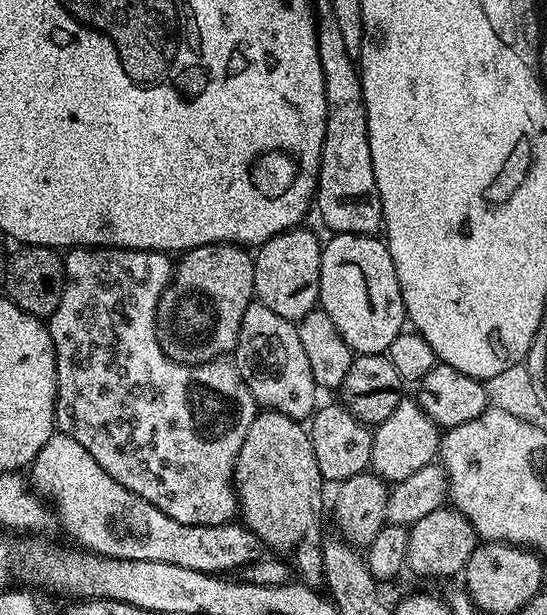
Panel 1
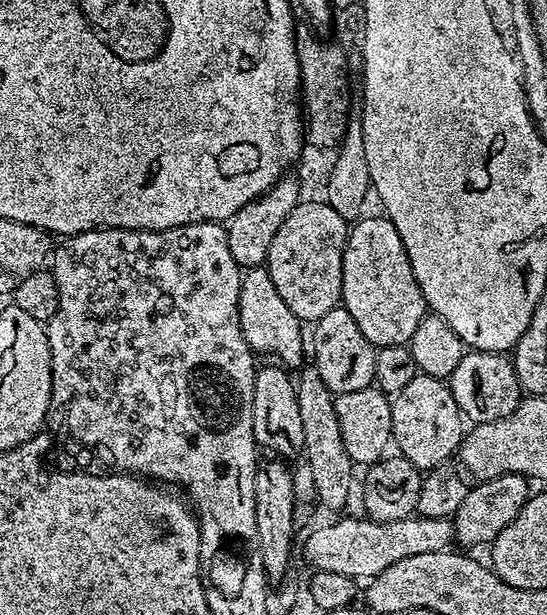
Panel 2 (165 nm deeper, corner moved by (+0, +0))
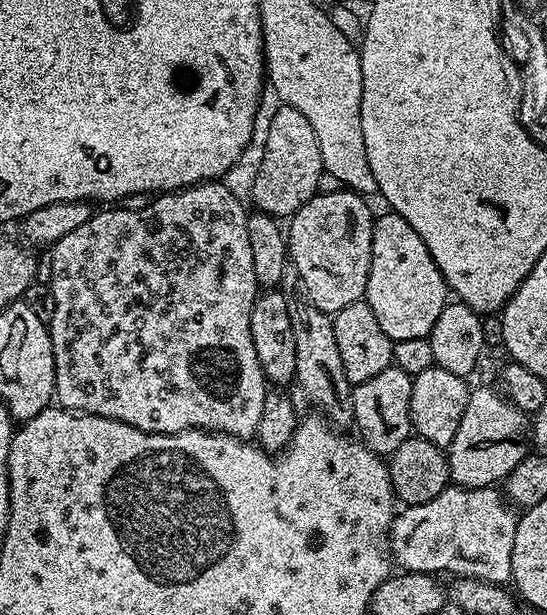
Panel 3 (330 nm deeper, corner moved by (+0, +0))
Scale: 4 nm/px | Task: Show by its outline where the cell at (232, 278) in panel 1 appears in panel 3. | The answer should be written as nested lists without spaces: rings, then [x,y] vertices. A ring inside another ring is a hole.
[[[281,104],[274,118],[270,119],[265,157],[254,179],[250,197],[251,207],[268,216],[291,218],[310,198],[320,192],[319,179],[325,170],[322,153],[318,151],[318,137],[310,127],[310,121],[294,106]]]

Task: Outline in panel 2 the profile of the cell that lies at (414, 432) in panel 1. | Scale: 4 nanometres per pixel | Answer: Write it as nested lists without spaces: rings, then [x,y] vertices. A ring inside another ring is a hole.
[[[417,375],[391,397],[392,440],[394,448],[421,470],[436,470],[457,455],[466,435],[466,421],[460,415],[447,383],[438,378]]]

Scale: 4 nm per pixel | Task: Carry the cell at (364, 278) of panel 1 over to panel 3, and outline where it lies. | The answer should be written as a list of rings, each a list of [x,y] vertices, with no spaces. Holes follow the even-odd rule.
[[[388,210],[385,213],[385,216],[377,215],[374,220],[370,274],[364,299],[368,301],[370,310],[374,310],[378,326],[386,330],[393,342],[426,338],[434,322],[438,322],[438,314],[442,314],[444,305],[449,303],[450,289],[414,226],[410,226],[410,222],[397,212]]]

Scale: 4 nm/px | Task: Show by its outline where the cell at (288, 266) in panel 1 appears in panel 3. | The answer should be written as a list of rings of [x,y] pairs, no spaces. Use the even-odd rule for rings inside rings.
[[[341,190],[334,193],[320,192],[310,198],[291,216],[286,224],[288,259],[291,267],[298,270],[304,293],[318,306],[318,310],[329,314],[340,312],[346,306],[364,299],[366,282],[370,274],[370,258],[374,242],[374,211],[367,199],[358,192]]]

